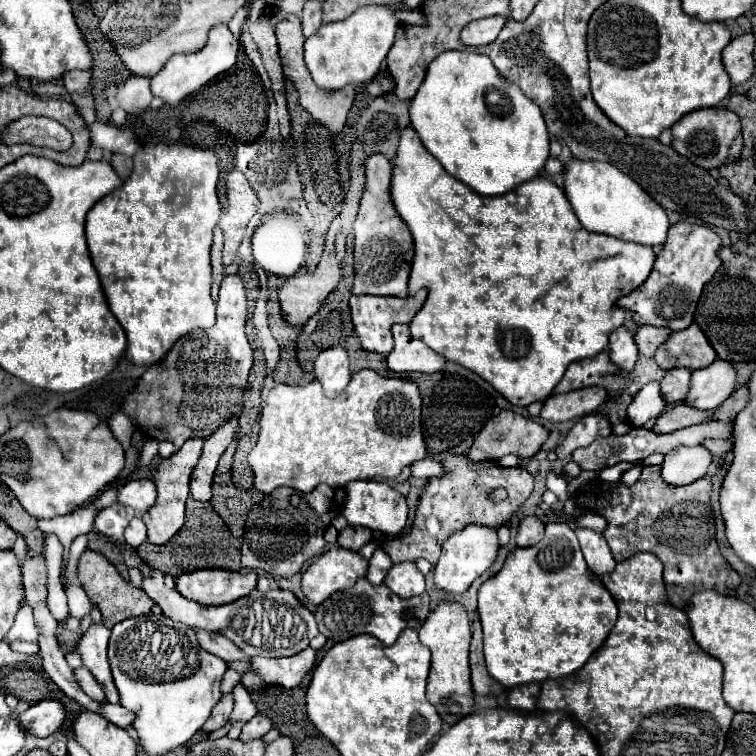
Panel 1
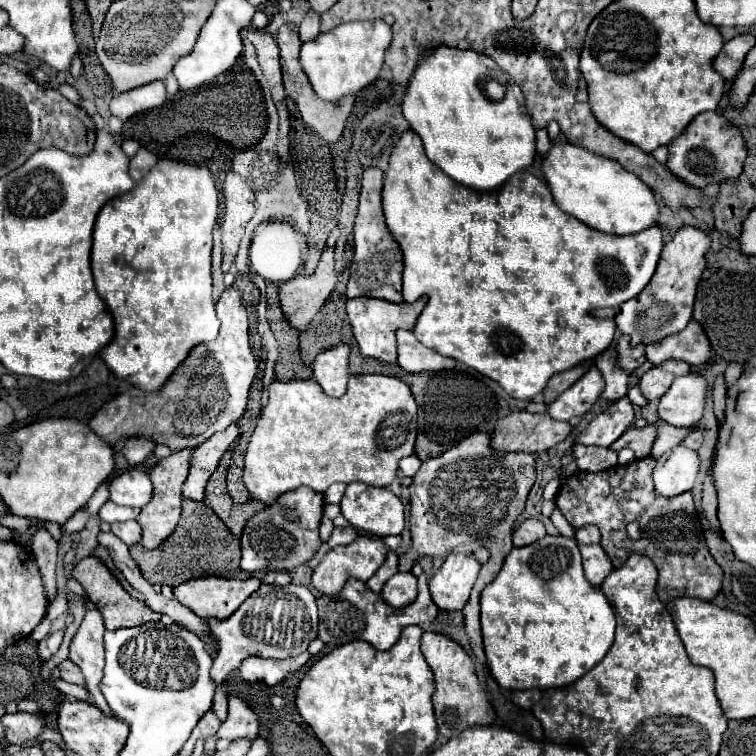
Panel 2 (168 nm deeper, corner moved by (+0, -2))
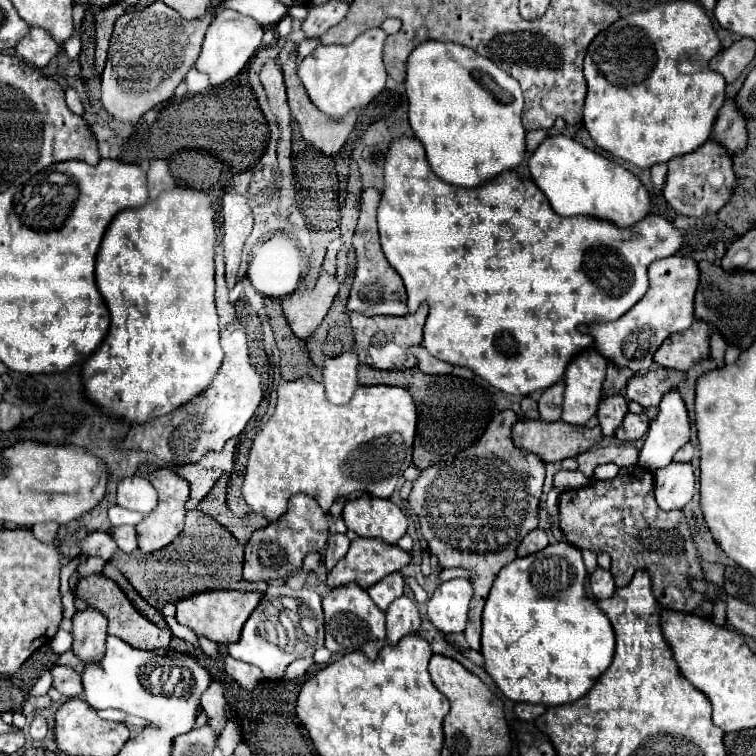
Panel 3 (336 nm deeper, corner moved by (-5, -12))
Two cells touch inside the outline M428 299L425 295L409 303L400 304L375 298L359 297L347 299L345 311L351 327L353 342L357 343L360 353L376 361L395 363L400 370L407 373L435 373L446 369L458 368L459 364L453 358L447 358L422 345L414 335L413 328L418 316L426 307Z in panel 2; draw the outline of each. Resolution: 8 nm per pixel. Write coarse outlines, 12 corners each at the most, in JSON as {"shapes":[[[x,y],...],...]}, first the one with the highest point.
{"shapes":[[[347,299],[360,353],[396,364],[396,331],[413,330],[428,299]],[[398,329],[397,366],[407,373],[458,368]]]}

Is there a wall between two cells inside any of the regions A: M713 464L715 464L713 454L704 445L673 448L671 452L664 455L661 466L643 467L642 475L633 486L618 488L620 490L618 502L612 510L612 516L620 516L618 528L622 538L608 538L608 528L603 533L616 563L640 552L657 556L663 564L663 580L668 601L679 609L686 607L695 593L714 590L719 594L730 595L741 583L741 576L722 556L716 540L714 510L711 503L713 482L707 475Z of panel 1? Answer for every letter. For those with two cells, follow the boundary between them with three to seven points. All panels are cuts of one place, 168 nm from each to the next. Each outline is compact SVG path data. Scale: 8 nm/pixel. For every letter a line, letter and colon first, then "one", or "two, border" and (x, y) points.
A: two, border (661, 466), (660, 476), (666, 482), (674, 485), (683, 485), (703, 475), (707, 475)

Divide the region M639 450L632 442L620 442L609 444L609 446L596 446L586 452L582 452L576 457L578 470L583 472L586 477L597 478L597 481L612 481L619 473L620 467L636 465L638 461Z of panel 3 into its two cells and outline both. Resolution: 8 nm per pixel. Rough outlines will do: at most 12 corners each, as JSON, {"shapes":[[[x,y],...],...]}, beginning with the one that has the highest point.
{"shapes":[[[632,442],[596,446],[576,457],[578,470],[591,477],[601,464],[636,465]],[[601,464],[593,469],[597,481],[612,481],[619,473],[616,464]]]}

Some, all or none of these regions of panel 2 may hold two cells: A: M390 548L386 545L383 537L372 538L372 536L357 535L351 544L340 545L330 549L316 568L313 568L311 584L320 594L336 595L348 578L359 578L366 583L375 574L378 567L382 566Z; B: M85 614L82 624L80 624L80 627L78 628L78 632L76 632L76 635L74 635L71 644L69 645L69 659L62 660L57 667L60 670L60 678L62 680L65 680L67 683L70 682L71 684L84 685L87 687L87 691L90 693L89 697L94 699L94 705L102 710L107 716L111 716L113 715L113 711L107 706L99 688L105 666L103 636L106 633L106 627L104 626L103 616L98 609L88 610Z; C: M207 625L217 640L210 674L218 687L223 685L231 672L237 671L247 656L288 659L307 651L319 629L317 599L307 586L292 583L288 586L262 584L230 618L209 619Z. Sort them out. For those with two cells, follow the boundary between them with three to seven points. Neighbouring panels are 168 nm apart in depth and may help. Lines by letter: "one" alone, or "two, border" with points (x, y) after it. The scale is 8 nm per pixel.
A: one
B: two, border (68, 659), (81, 671), (84, 685)
C: one

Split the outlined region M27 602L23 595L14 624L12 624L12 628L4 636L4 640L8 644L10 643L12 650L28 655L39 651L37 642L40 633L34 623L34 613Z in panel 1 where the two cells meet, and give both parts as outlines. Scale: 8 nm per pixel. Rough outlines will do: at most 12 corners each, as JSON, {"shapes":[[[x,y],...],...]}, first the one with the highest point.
{"shapes":[[[22,596],[20,609],[4,640],[37,643],[34,613]],[[10,642],[12,650],[27,655],[39,651],[37,643]]]}

